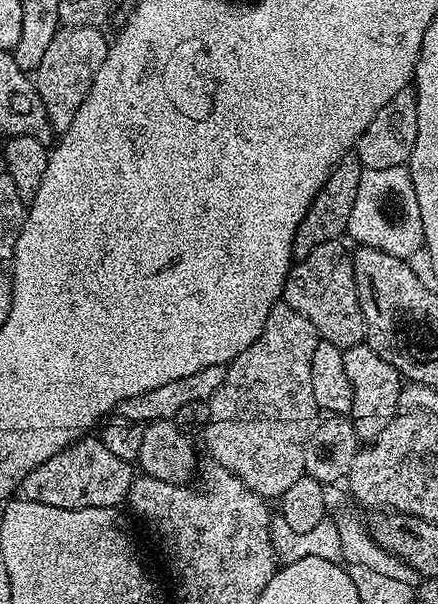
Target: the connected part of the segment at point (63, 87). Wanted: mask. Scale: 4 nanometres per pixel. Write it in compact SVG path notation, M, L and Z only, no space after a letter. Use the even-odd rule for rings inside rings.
M65 25L57 29L54 39L50 39L50 48L46 50L46 55L42 55L42 63L38 63L34 70L36 90L42 99L42 107L46 107L46 115L57 134L65 133L70 123L74 123L74 115L78 115L78 107L82 107L98 75L98 67L102 67L106 59L110 41L109 38L104 38L104 31L94 25Z

